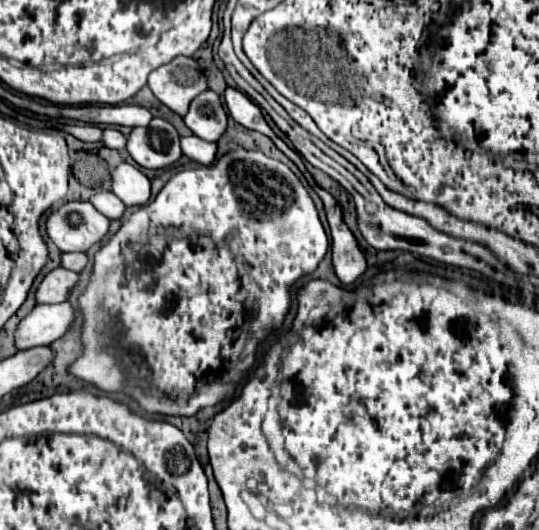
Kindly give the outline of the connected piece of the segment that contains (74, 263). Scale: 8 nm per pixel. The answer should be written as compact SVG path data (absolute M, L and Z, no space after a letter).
M64 253L62 255L62 267L70 269L70 271L82 271L88 263L88 257L86 253Z

